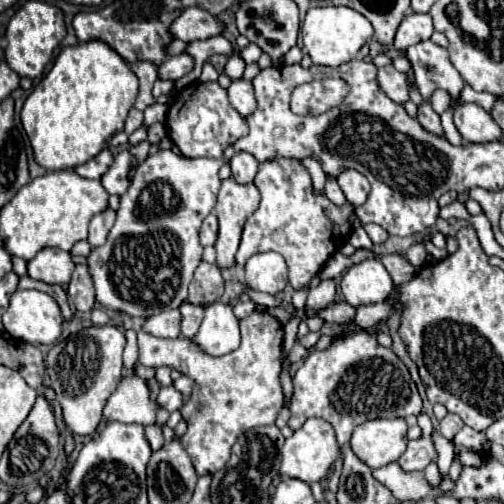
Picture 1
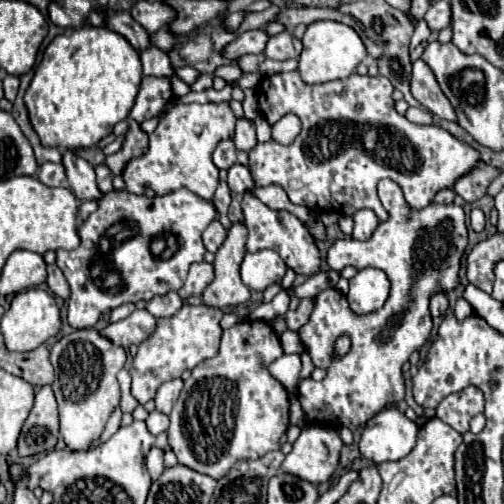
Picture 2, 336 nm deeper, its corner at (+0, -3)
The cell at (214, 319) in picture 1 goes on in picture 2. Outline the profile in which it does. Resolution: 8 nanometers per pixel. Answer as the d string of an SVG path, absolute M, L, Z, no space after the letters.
M184 304L178 316L158 320L154 334L140 344L138 354L130 366L132 396L138 400L140 406L144 406L150 398L154 398L162 382L178 378L182 376L182 372L192 370L202 360L208 360L218 354L222 338L222 326L220 326L222 316L224 312L214 306Z

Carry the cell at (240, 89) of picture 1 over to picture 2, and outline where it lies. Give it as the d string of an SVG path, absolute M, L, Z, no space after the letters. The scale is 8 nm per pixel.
M238 118L236 120L236 136L234 136L234 144L238 150L250 152L250 148L254 148L256 142L256 128L254 122L248 118Z

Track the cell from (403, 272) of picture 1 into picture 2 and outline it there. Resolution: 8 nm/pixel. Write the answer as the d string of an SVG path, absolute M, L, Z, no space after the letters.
M434 292L430 296L430 314L436 318L436 316L444 316L446 310L450 308L448 304L448 298L442 294L442 292Z

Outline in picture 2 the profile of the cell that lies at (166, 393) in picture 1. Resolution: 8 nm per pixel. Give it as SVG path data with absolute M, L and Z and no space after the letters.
M150 412L150 416L146 418L146 426L148 426L148 430L154 434L154 436L158 436L160 432L164 432L164 430L168 430L168 416L166 414L162 414L162 412Z

